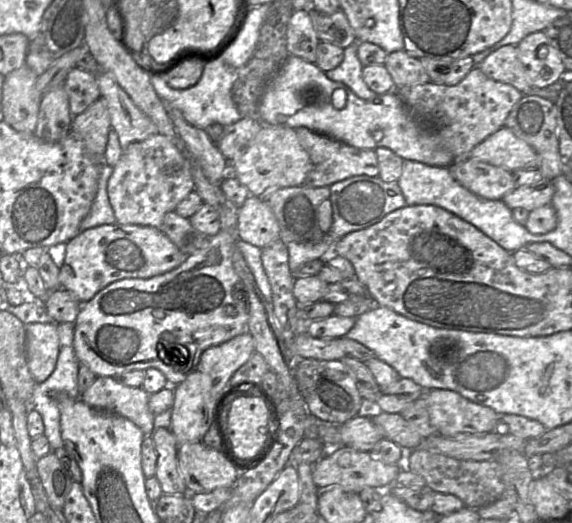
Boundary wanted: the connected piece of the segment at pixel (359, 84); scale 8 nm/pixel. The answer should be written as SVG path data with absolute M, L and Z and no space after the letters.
M355 42L344 49L340 65L325 74L330 80L345 84L359 98L373 101L378 95L369 89L362 78L363 66L357 56L358 44L359 42Z

